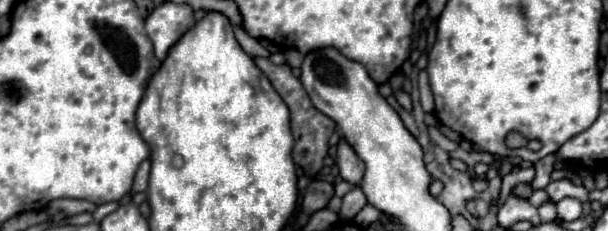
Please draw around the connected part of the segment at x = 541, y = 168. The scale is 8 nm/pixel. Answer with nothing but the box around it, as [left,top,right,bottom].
[530,154,556,190]

